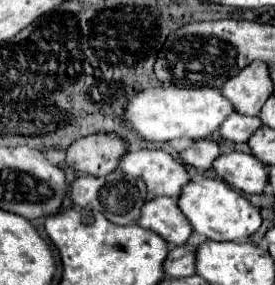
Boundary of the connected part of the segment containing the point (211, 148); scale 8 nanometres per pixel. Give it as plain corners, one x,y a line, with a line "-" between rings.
199,139
193,145
189,145
185,151
181,151
179,159
197,171
207,171
217,155
219,155
219,145
215,141

